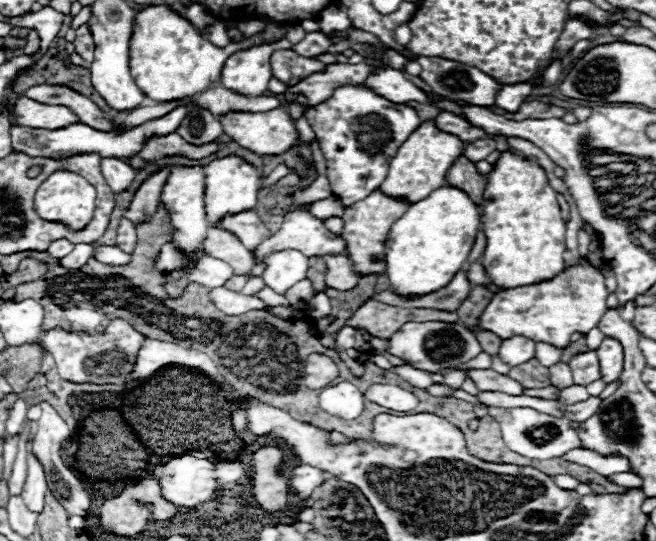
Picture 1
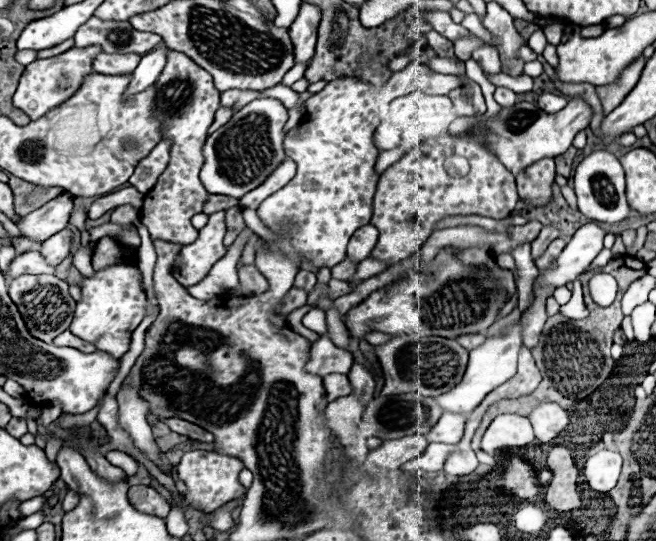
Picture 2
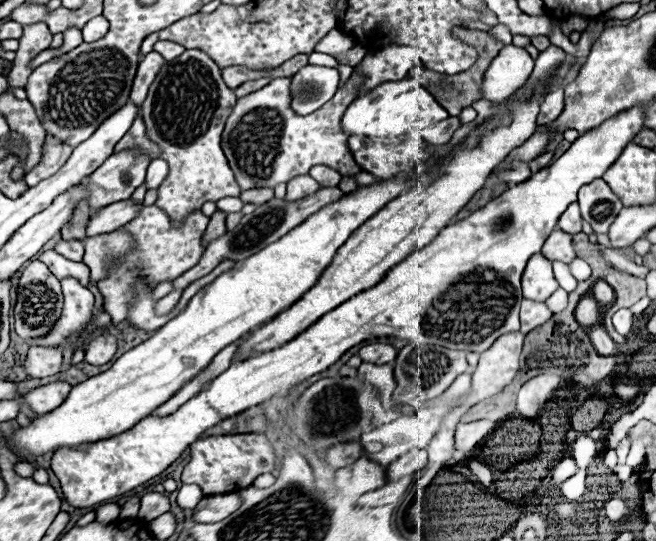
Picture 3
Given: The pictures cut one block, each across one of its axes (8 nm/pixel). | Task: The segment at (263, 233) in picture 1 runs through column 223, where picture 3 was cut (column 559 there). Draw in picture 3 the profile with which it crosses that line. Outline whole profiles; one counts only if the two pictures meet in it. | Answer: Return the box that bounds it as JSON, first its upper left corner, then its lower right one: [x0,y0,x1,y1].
[558,202,582,234]

